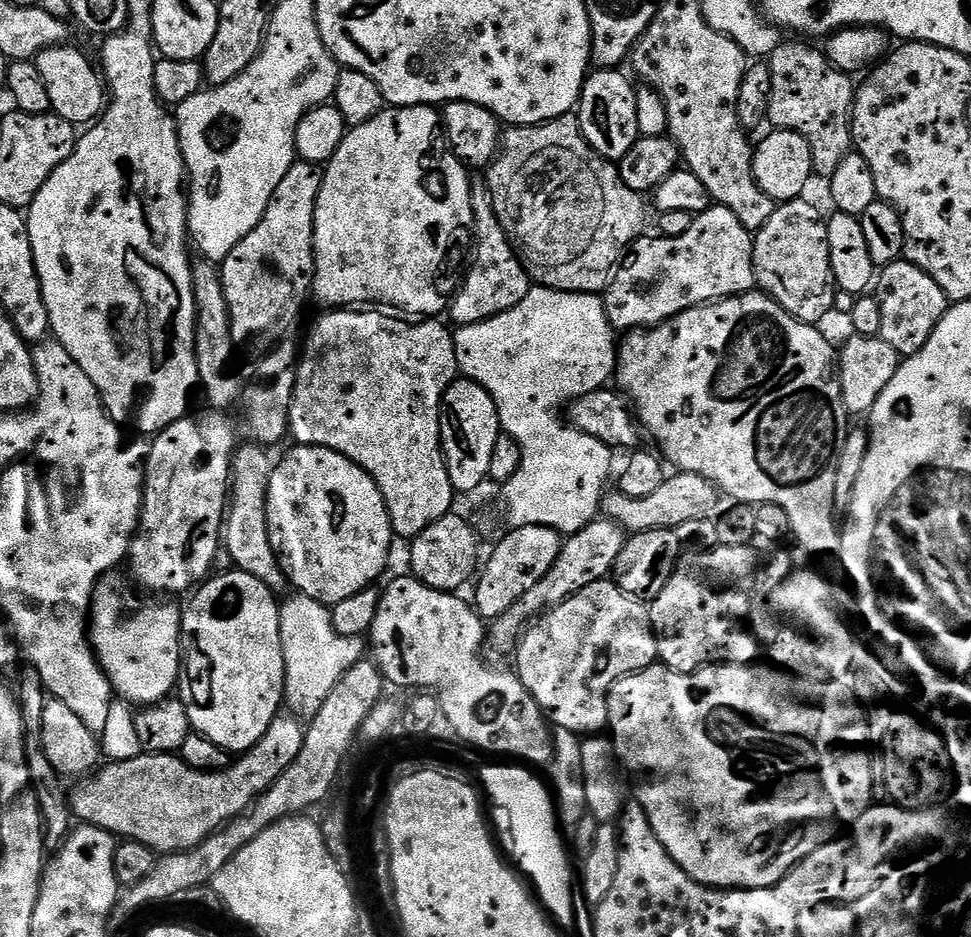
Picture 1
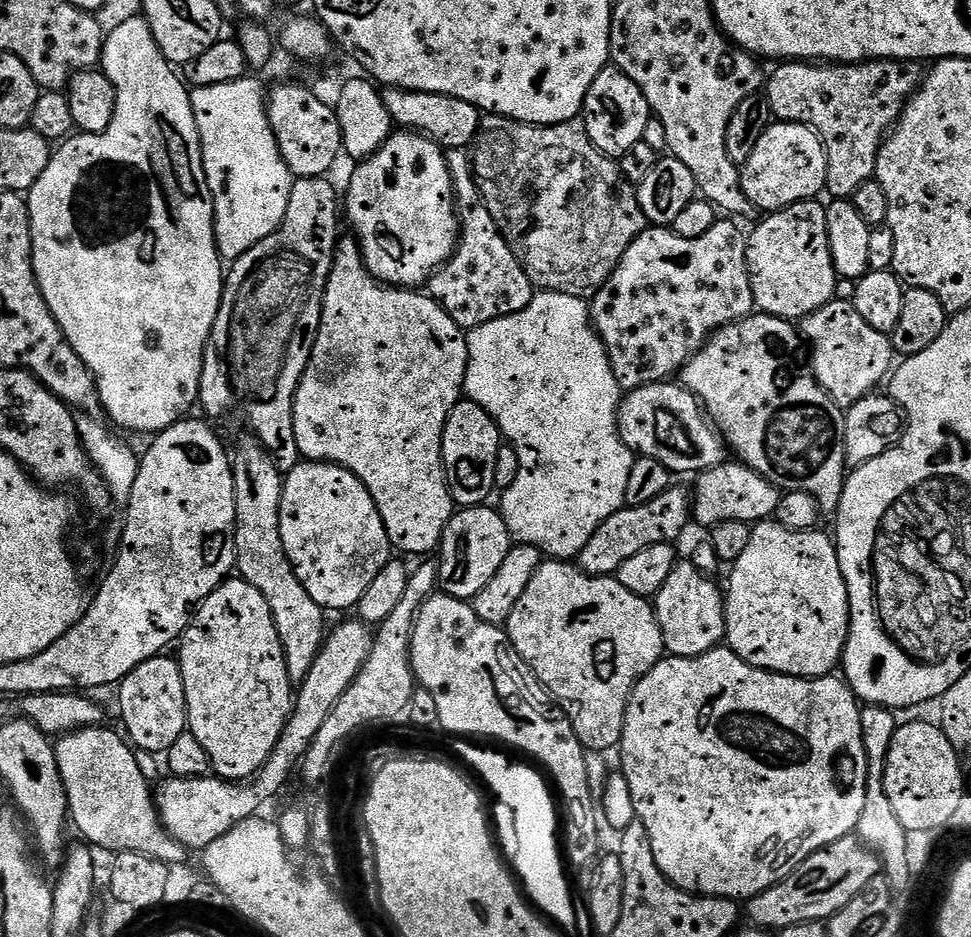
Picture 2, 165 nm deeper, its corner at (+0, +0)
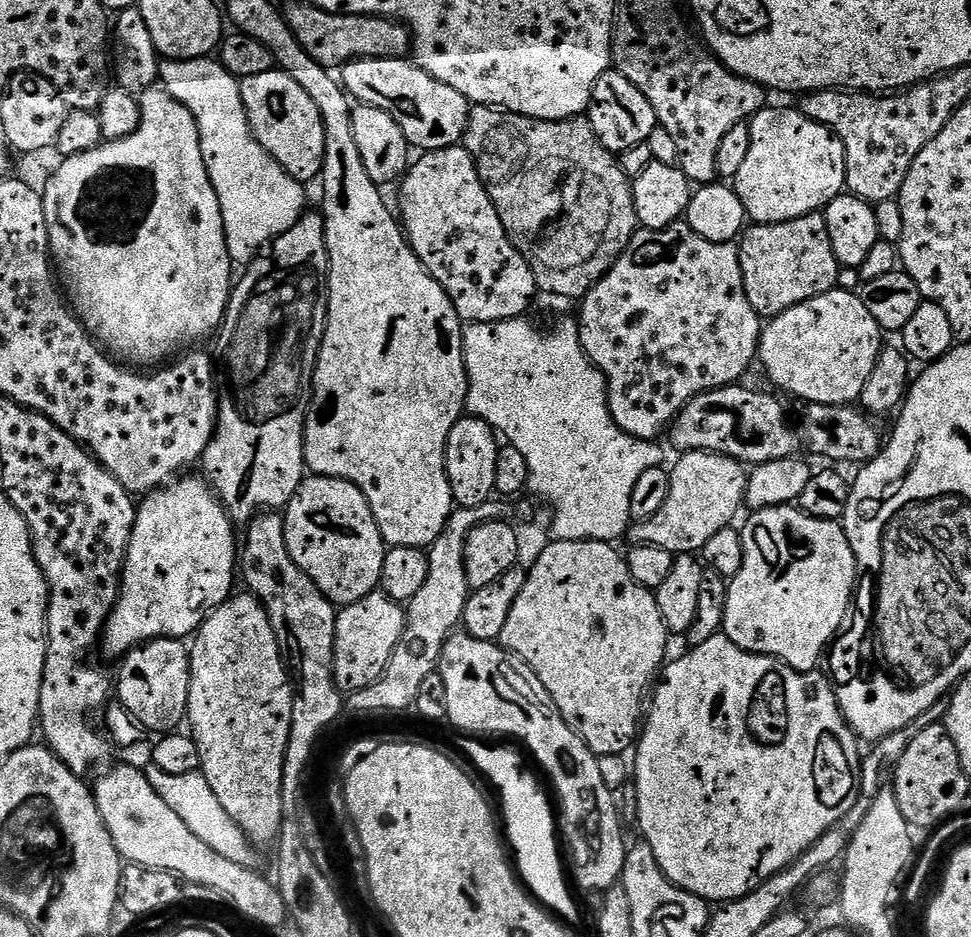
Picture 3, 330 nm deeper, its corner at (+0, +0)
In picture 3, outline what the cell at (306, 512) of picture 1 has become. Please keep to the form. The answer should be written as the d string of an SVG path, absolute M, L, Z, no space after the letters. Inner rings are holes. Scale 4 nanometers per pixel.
M309 475L282 515L290 558L333 605L353 604L379 589L386 545L358 486L333 476Z

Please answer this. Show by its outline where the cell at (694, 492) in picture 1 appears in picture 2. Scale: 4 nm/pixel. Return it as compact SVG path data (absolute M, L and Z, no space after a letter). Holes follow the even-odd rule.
M725 462L716 468L699 473L695 477L696 492L691 497L692 516L700 524L711 526L722 522L746 522L755 525L774 517L776 507L782 495L781 489L775 488L762 474L753 468L747 468L739 462Z

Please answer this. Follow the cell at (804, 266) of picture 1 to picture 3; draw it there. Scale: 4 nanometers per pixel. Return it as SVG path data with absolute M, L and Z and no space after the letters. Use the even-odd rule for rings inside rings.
M823 211L811 212L802 218L794 218L790 222L752 224L739 237L738 247L742 278L746 286L746 298L750 302L750 306L754 306L754 310L762 318L782 314L810 298L836 288L836 279L841 267L840 263L836 261L834 246L830 246L830 230L826 230Z

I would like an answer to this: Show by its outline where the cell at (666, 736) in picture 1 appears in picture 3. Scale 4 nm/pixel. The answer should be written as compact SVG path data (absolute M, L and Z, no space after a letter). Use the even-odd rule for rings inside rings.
M723 634L687 650L689 652L685 656L680 656L677 660L669 659L663 665L658 683L655 685L656 693L654 688L646 708L646 719L634 748L636 816L640 819L643 843L648 844L650 850L654 850L654 858L668 881L690 894L701 896L706 901L727 902L750 894L762 882L790 866L811 844L818 842L818 838L822 838L826 830L839 824L841 818L855 806L856 798L860 795L858 773L862 763L862 744L840 713L835 687L831 683L828 685L827 678L820 676L819 671L799 672L774 656L759 656L747 652L734 642L730 642L730 638Z

